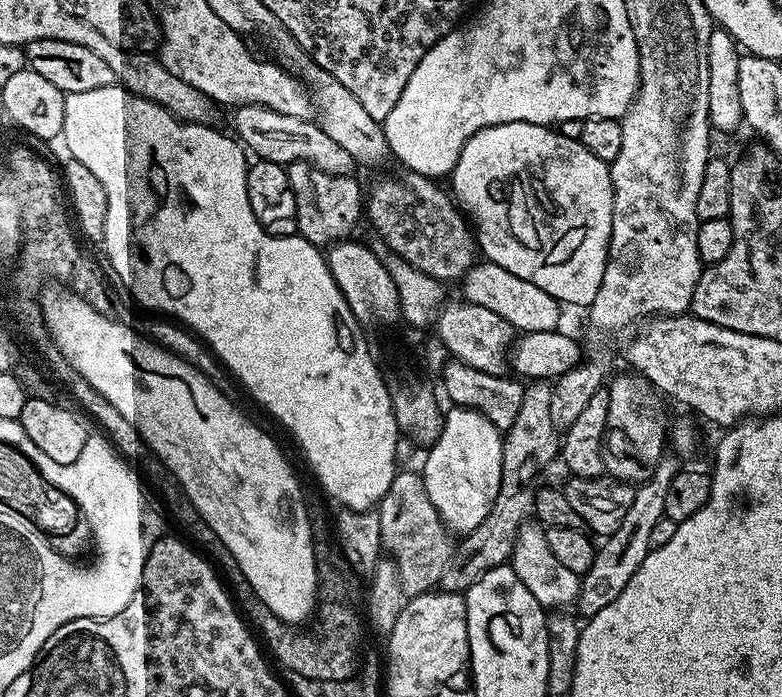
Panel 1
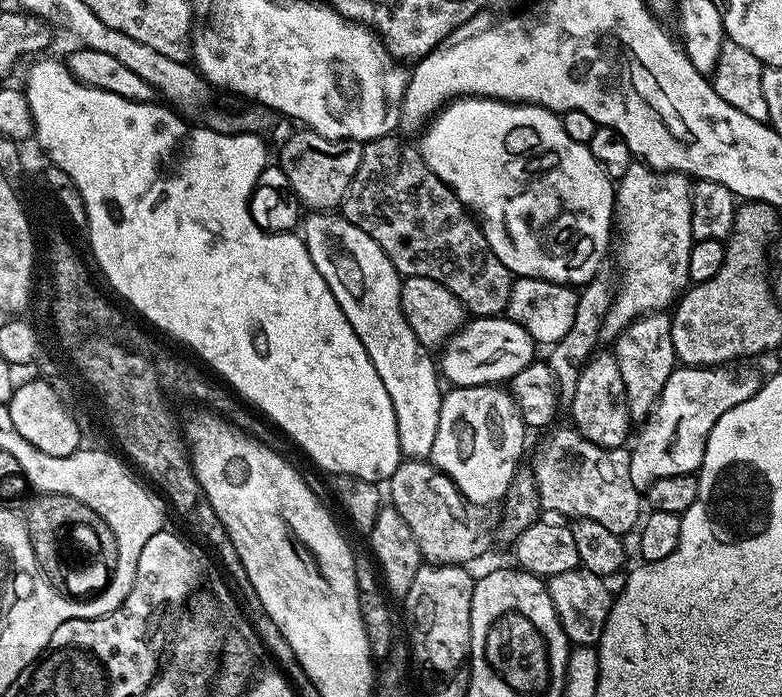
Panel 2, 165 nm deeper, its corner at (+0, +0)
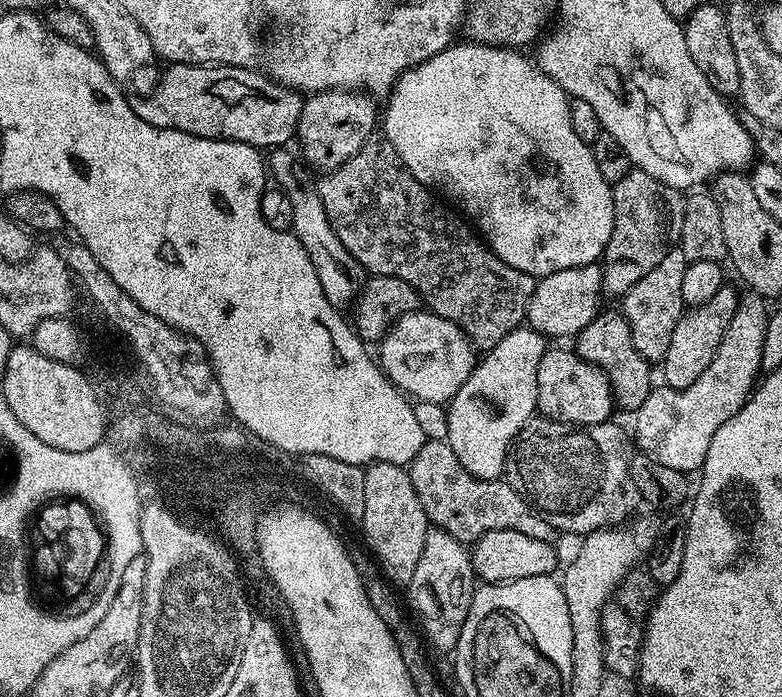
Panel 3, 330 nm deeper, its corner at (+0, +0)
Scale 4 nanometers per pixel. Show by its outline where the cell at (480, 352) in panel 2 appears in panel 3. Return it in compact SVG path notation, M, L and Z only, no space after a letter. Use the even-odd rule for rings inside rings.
M427 310L408 312L379 341L378 363L389 382L413 401L447 405L476 369L478 352L457 324Z

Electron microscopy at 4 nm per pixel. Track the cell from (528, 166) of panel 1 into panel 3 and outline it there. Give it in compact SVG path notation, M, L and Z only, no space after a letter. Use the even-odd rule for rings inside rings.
M460 43L449 44L446 50L434 54L434 58L402 73L386 97L388 105L385 108L383 105L382 108L384 139L390 142L390 146L394 146L406 170L410 170L410 174L414 174L414 178L418 178L418 182L422 182L425 188L435 190L441 197L449 196L453 200L451 203L471 221L475 231L492 249L492 253L502 258L502 262L514 266L514 270L522 270L526 274L539 278L546 274L554 274L558 270L570 270L597 263L603 257L606 246L610 242L610 230L614 230L612 185L606 182L606 178L602 178L598 170L598 162L594 162L590 145L582 142L582 138L574 134L574 126L570 126L568 93L562 90L562 86L558 86L558 82L554 82L554 78L550 78L541 70L540 65L534 62L531 55L523 56L525 54L523 51L514 48L497 48L495 44Z

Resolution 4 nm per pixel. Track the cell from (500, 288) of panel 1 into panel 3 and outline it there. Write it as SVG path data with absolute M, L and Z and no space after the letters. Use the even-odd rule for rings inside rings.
M599 263L546 274L537 279L536 289L528 303L527 327L540 332L546 338L574 338L601 311L600 300L602 301L602 268Z

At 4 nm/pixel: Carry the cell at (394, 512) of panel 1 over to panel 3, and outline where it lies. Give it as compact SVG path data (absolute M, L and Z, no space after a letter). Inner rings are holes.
M425 440L422 450L412 459L410 475L414 482L414 490L418 494L418 502L422 502L422 510L428 515L429 525L446 530L454 538L458 538L466 546L482 538L490 530L518 530L518 534L530 534L530 538L538 538L549 542L557 539L555 528L539 516L521 496L508 485L507 479L480 480L462 462L458 462L458 454L449 446L447 440Z

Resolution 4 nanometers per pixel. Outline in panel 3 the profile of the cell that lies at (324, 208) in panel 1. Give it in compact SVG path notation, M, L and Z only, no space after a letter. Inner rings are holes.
M332 88L329 92L314 92L305 99L302 106L302 118L296 127L295 139L300 140L299 151L304 151L303 159L307 161L313 169L320 168L321 173L333 172L342 162L346 162L367 142L369 136L373 135L375 126L378 124L378 104L377 101L368 94L357 94L347 88Z

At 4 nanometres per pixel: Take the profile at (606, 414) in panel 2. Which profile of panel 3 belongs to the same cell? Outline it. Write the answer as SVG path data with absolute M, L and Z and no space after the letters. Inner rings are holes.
M623 311L597 312L594 319L574 337L574 344L576 344L574 345L576 355L581 356L588 364L598 366L608 375L615 407L619 411L621 408L628 414L635 414L642 406L642 402L646 402L646 398L652 393L653 365L646 358L642 358L642 354L634 346L634 338L630 334L630 326Z

